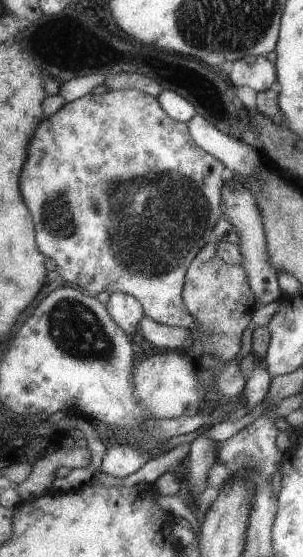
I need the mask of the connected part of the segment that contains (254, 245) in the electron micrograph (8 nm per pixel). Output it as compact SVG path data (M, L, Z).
M229 177L226 181L225 190L222 190L222 206L223 216L232 225L235 232L238 232L238 245L242 244L241 251L241 267L245 268L248 276L249 287L252 289L255 304L264 306L269 302L276 301L281 296L281 290L277 283L277 274L272 268L268 268L268 256L266 252L262 252L262 240L264 240L264 232L262 232L262 222L258 216L258 208L254 204L252 194L240 184L233 181Z

